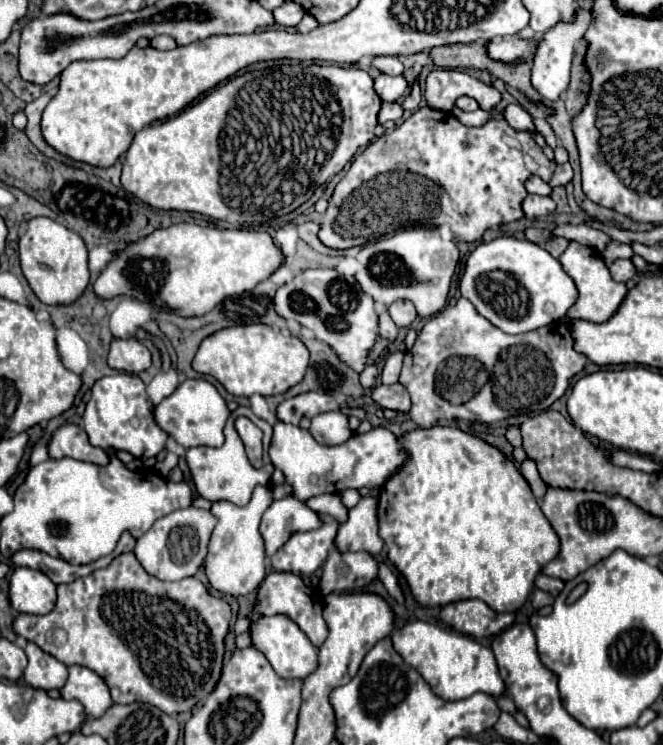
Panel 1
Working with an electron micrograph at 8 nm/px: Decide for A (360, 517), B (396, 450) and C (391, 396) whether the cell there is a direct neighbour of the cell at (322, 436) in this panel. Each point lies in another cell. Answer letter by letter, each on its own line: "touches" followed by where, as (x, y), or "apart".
A: apart
B: touches (328, 444)
C: apart

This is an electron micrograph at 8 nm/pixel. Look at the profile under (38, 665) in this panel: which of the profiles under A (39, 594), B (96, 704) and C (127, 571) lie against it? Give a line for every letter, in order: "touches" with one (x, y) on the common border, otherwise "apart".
A: apart
B: touches (66, 679)
C: touches (49, 653)

